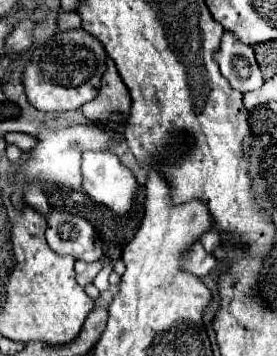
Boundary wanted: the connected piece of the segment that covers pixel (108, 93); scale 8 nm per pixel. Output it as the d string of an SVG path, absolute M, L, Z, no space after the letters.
M107 60L107 72L103 74L99 96L85 104L81 110L87 120L109 120L109 112L125 112L127 118L129 108L131 108L129 90L123 84L115 64Z

